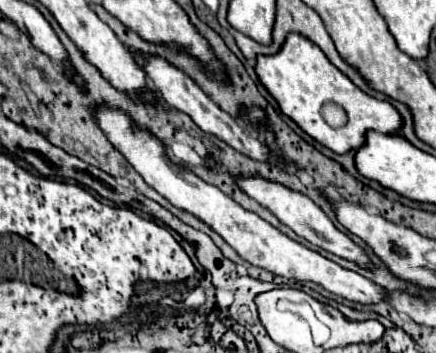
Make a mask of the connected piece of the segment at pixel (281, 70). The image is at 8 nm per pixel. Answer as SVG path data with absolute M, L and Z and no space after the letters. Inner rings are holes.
M291 33L279 53L269 57L259 55L255 71L263 87L279 103L281 111L287 117L291 117L315 141L333 149L335 153L347 153L351 149L359 149L365 141L367 131L397 135L403 127L403 117L389 101L375 99L365 91L361 91L347 75L343 75L339 69L335 69L335 65L331 65L331 61L327 61L327 55L313 41L309 41L299 33ZM323 101L335 101L341 107L345 107L349 123L341 129L329 127L321 117Z

